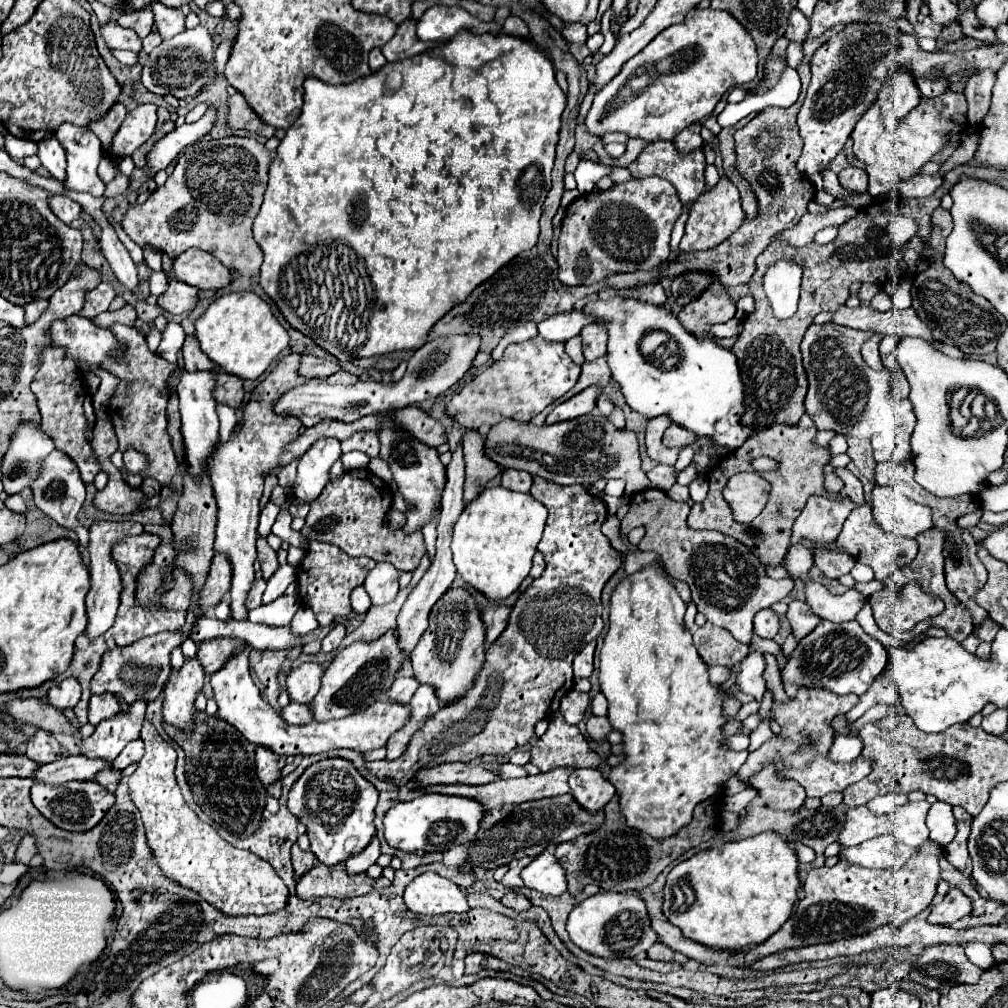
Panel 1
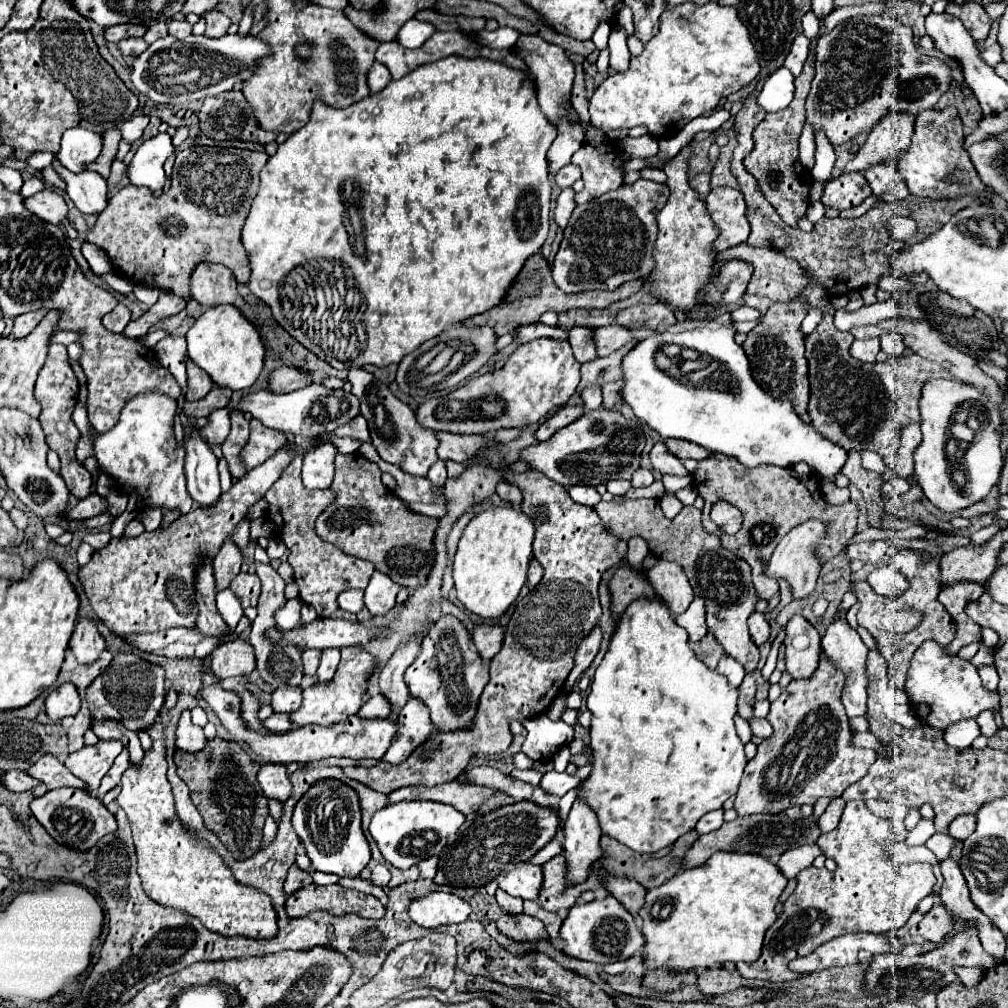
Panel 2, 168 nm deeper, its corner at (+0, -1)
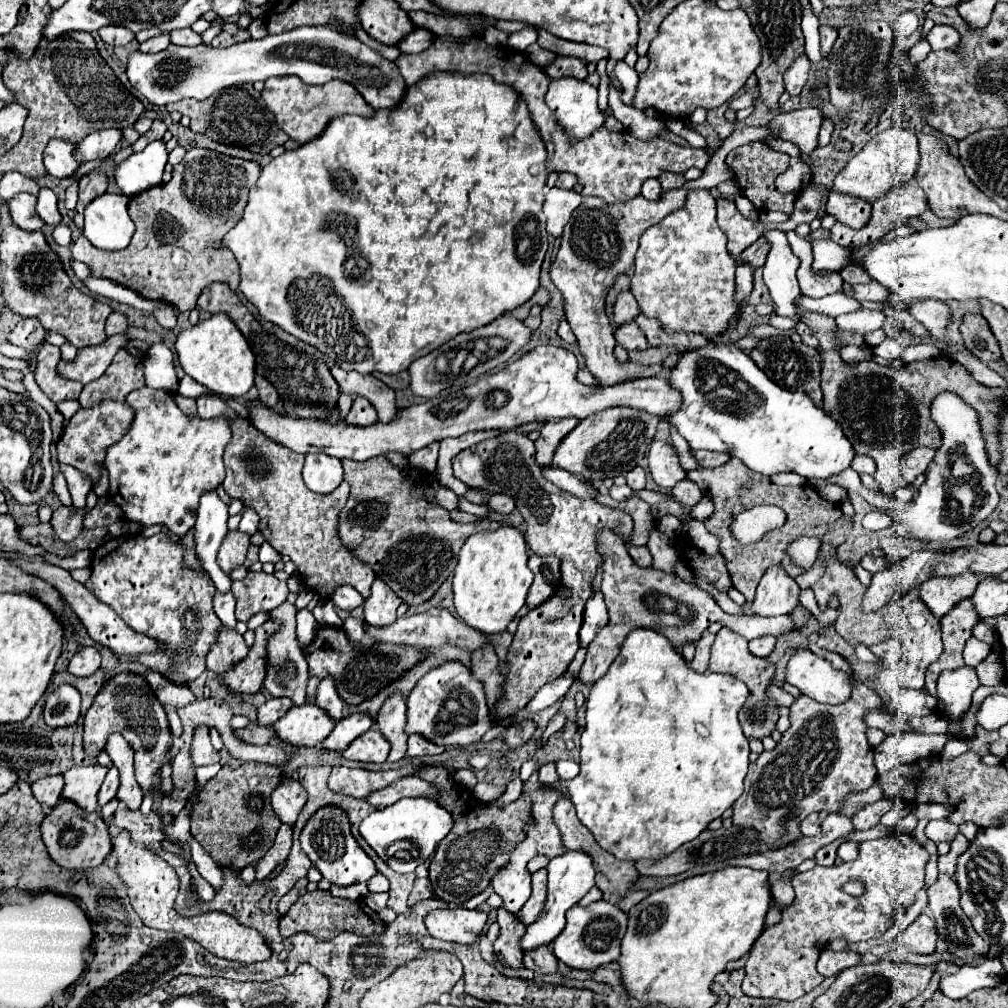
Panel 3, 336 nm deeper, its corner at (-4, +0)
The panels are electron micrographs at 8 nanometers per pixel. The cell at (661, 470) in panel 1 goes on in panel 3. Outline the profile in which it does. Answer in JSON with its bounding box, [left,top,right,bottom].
[627,468,645,490]

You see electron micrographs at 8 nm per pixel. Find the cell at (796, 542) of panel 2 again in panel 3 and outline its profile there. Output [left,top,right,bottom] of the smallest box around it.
[751,566,799,616]

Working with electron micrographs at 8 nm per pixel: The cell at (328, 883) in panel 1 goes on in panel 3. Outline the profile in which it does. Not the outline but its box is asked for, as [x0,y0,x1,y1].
[279,890,385,940]

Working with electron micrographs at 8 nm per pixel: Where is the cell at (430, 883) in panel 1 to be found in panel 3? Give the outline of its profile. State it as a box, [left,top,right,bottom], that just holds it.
[425,908,487,946]

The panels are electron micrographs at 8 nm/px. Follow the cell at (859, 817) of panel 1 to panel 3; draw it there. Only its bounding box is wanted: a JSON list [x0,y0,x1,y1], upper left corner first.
[743,834,927,1000]

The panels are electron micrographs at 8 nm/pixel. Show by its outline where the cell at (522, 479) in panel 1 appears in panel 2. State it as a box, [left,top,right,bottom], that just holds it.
[497,481,523,507]

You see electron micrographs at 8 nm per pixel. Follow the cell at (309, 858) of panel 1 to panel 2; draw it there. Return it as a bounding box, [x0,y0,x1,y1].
[283,863,313,895]

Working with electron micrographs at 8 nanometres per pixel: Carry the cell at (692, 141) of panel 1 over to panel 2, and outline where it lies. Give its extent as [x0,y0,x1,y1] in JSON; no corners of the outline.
[645,145,717,311]

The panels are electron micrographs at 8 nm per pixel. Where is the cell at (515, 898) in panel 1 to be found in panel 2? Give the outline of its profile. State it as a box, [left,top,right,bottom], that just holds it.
[497,913,547,941]

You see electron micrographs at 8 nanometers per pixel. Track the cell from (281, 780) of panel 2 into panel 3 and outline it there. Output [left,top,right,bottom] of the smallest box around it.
[271,778,307,826]

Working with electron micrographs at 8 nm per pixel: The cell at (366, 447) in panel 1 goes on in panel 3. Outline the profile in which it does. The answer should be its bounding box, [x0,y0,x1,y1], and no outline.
[347,398,377,426]

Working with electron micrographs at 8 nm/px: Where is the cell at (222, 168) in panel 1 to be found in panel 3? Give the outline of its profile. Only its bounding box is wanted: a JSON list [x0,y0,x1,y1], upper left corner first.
[71,148,259,312]

